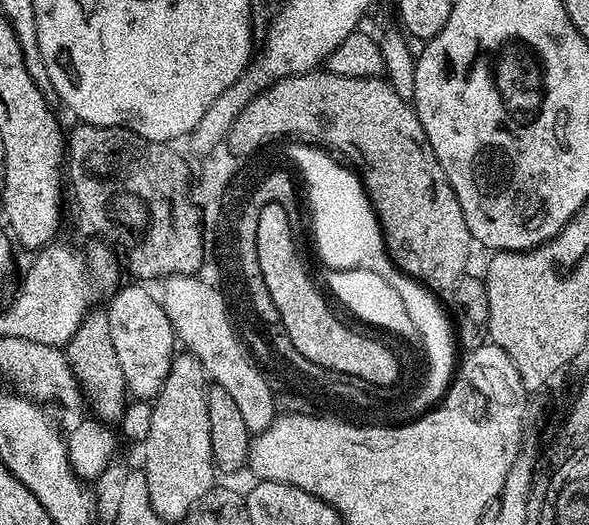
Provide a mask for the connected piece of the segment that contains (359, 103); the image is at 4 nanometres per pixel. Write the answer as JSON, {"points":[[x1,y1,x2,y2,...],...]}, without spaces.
{"points":[[312,71,274,81,243,108,241,115,237,115,225,145,237,156,247,157,257,152,263,142,275,141,278,137,295,137,291,139,330,151,340,158,347,157,343,159,362,181,363,189,371,200,393,264,436,294,443,295,446,289,447,292,454,290,456,283,468,272,467,260,473,248,471,232,465,223,461,203,457,203,453,187,445,171,441,171,437,155,433,155,433,147,414,108,407,99,397,95,388,80,379,75,346,77,326,71]]}

